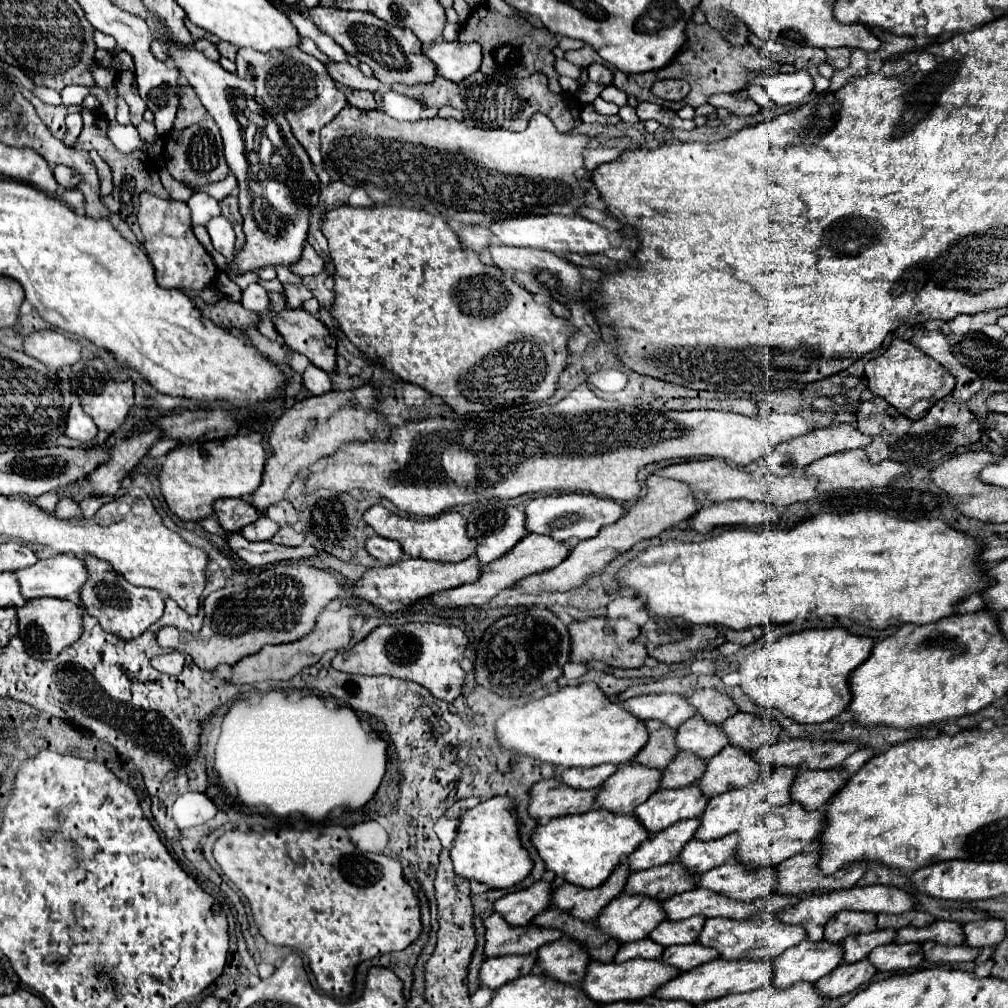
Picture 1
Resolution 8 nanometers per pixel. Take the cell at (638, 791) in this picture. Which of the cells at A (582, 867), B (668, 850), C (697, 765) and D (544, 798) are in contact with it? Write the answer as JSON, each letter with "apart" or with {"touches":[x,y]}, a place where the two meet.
{"A":{"touches":[613,811]},"B":"apart","C":{"touches":[660,780]},"D":{"touches":[596,797]}}

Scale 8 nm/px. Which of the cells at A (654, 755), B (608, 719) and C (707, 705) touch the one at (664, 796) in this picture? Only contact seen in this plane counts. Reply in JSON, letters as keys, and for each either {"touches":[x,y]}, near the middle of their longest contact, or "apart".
{"A":"apart","B":"apart","C":"apart"}

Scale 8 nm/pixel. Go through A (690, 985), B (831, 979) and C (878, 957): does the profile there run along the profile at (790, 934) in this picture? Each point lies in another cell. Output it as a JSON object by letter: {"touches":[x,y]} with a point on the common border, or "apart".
{"A":{"touches":[745,957]},"B":"apart","C":"apart"}

